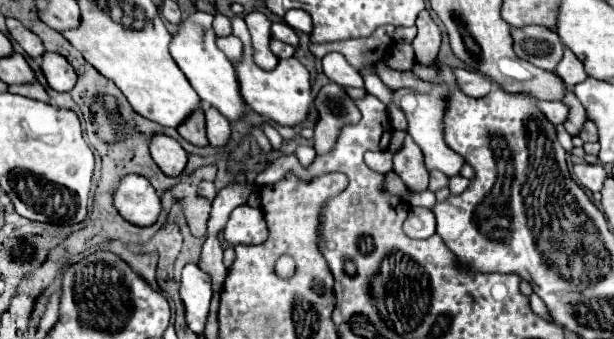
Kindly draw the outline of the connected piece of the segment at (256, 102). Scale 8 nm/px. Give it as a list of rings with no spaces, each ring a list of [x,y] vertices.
[[[232,17],[232,33],[242,41],[244,45],[244,57],[242,61],[234,63],[234,69],[236,69],[236,77],[238,77],[238,85],[240,85],[240,93],[242,93],[242,99],[246,101],[248,107],[252,107],[258,115],[262,117],[268,117],[280,125],[286,125],[286,127],[294,127],[298,123],[302,123],[308,115],[308,107],[312,103],[312,95],[310,95],[310,75],[306,71],[306,67],[290,57],[290,59],[284,59],[278,63],[276,69],[272,71],[264,71],[260,69],[254,59],[252,59],[252,41],[250,41],[250,33],[248,33],[248,27],[244,23],[242,17]]]

